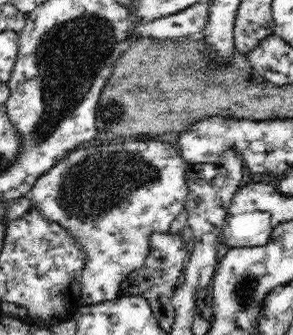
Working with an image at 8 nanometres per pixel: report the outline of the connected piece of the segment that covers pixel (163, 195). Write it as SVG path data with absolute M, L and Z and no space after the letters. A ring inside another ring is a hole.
M153 137L146 141L130 141L121 144L95 142L70 151L62 158L62 161L59 162L57 166L45 172L45 174L40 176L37 182L35 182L31 189L31 194L33 195L33 202L35 202L33 205L35 208L39 209L41 217L61 225L61 227L75 239L77 247L83 249L83 255L86 256L84 260L85 268L83 268L83 274L81 274L80 280L80 302L83 305L102 304L105 301L115 300L119 295L119 290L121 290L123 282L125 282L134 271L142 268L143 263L145 263L150 253L151 236L154 233L167 233L173 220L185 209L185 201L188 193L186 176L189 168L190 165L186 160L181 158L177 147L167 143L164 138Z

